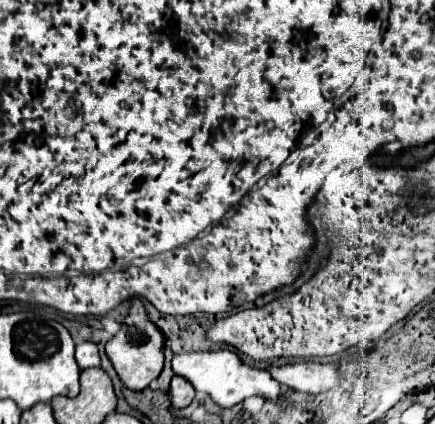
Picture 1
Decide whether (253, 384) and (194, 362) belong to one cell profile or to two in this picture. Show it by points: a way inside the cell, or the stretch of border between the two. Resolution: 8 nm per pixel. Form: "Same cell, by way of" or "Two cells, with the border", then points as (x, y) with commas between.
Same cell, by way of (224, 382)

